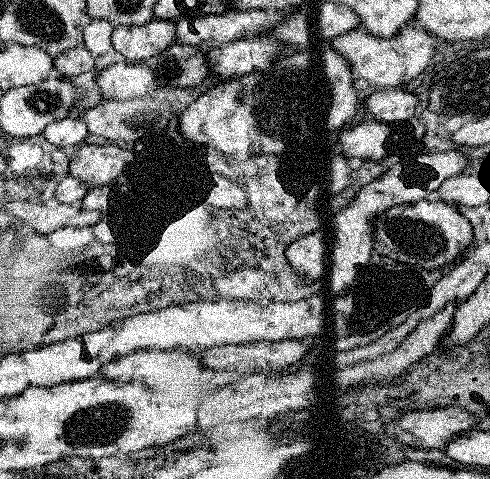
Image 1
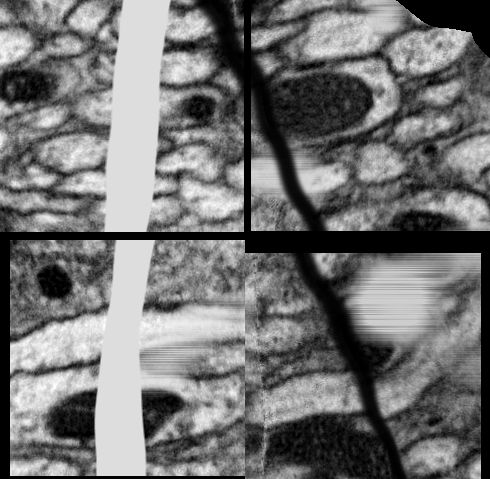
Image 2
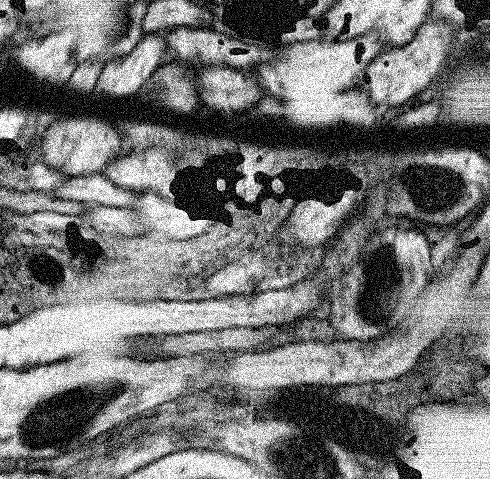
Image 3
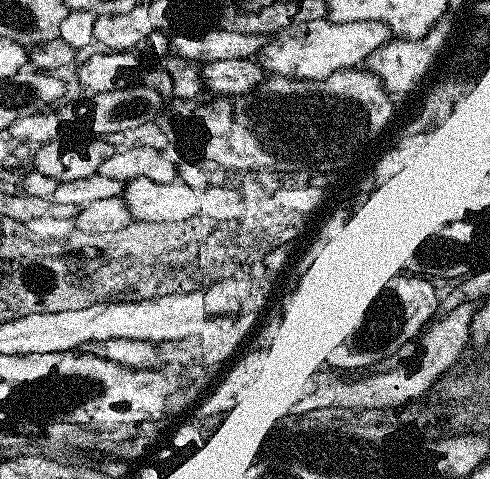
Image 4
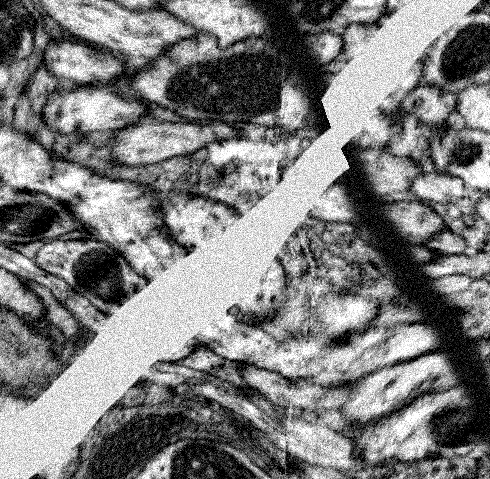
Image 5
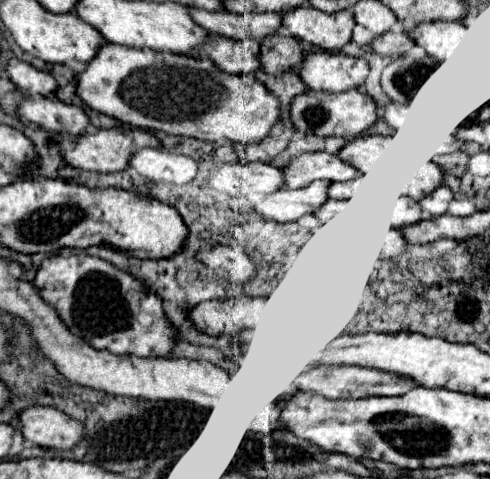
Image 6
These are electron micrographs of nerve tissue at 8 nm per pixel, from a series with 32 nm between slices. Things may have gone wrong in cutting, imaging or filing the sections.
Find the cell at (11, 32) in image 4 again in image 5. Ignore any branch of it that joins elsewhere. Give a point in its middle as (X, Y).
(458, 47)

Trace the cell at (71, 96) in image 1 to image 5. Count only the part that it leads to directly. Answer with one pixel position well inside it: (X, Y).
(485, 165)

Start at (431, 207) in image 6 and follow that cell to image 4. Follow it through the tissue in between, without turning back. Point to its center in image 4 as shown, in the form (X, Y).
(36, 185)

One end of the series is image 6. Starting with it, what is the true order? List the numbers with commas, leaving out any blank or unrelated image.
6, 2, 3, 4, 1, 5

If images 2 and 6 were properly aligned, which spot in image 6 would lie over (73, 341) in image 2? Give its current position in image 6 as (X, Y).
(446, 366)

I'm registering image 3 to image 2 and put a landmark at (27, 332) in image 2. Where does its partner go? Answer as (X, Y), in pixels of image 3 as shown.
(18, 318)

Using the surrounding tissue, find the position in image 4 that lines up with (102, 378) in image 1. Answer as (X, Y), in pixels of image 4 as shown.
(69, 353)

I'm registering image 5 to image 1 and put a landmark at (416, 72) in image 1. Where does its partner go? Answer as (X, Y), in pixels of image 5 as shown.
(51, 15)

